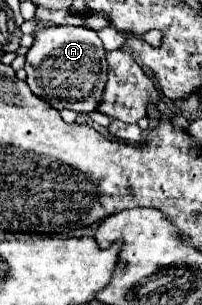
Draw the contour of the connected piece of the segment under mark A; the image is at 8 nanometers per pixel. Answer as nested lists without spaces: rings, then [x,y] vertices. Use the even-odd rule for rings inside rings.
[[[50,26],[34,36],[34,44],[26,54],[26,84],[32,94],[48,102],[52,108],[90,114],[98,110],[104,92],[104,76],[108,74],[106,50],[94,30],[84,26]]]

